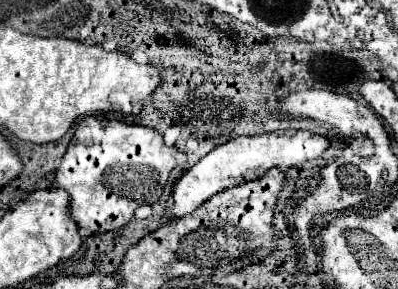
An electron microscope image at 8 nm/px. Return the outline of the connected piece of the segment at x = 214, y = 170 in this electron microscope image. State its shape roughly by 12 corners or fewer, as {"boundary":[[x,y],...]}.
{"boundary":[[273,131],[217,145],[187,169],[167,215],[215,193],[319,157],[329,141]]}

